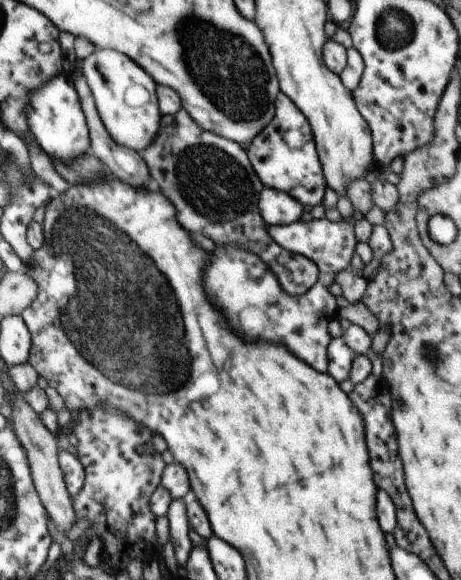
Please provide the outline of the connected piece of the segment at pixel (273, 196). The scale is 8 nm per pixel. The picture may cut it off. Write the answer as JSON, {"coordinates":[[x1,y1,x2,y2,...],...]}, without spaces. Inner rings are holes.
{"coordinates":[[264,188,260,196,260,214,271,225,286,225,299,221,303,204,287,192]]}

